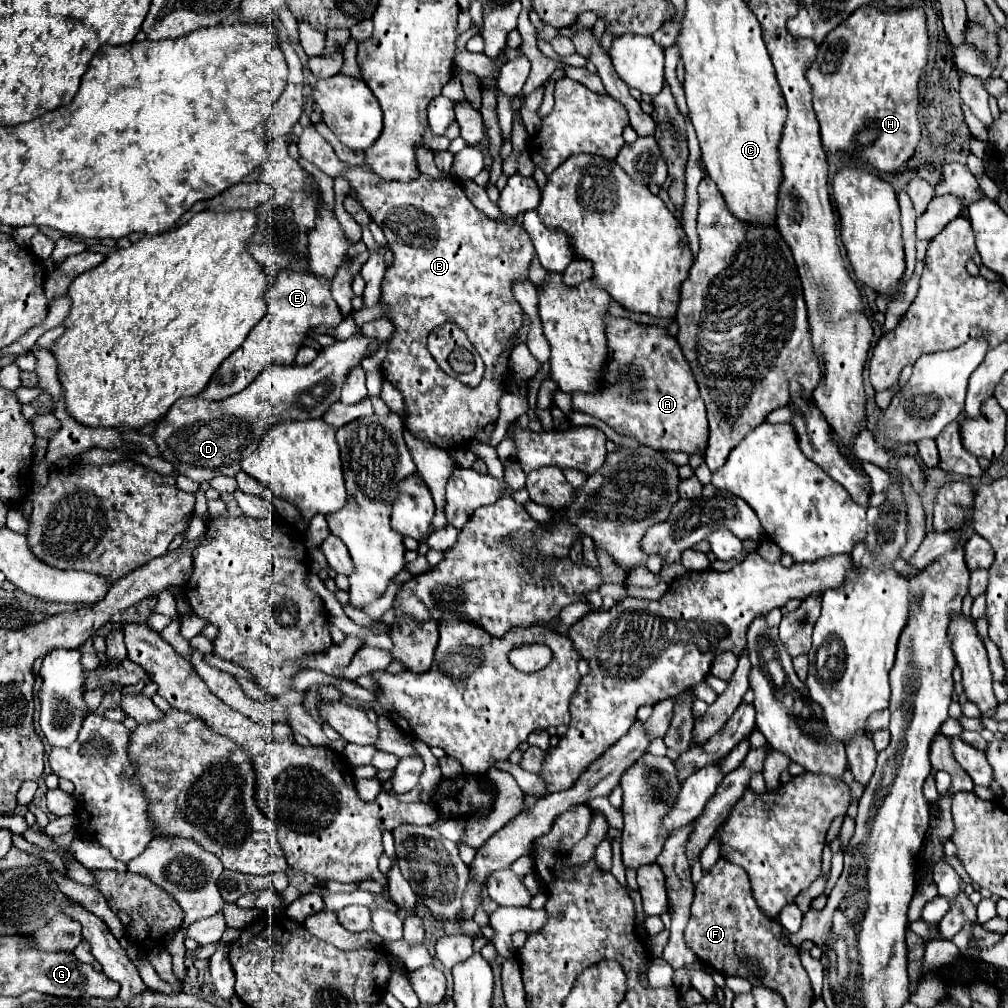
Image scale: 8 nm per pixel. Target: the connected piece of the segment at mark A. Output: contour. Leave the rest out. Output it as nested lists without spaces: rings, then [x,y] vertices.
[[[607,316],[607,342],[609,342],[609,358],[607,358],[607,372],[605,384],[599,394],[575,394],[573,408],[577,412],[585,412],[591,416],[601,418],[607,422],[615,432],[633,436],[641,444],[653,450],[673,450],[685,454],[697,454],[707,448],[709,426],[705,416],[705,404],[699,396],[697,382],[685,362],[681,346],[677,340],[667,334],[665,328],[659,326],[643,326],[625,318]]]

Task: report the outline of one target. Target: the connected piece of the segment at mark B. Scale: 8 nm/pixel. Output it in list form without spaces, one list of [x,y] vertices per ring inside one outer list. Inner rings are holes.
[[[313,126],[305,128],[299,138],[299,152],[305,160],[315,164],[329,176],[345,176],[349,178],[351,188],[359,194],[361,204],[371,214],[373,222],[381,226],[387,246],[393,252],[393,266],[387,270],[383,280],[381,304],[387,306],[385,318],[395,326],[395,334],[387,340],[387,358],[383,360],[385,378],[401,390],[405,398],[405,428],[413,432],[417,438],[423,438],[443,450],[463,448],[477,432],[481,432],[487,424],[497,422],[499,418],[499,400],[505,394],[505,384],[497,384],[493,378],[493,370],[497,366],[499,356],[511,348],[511,338],[517,336],[523,326],[523,310],[513,296],[513,282],[529,278],[529,264],[535,258],[535,250],[529,234],[513,216],[501,216],[497,220],[487,218],[481,210],[477,210],[471,200],[465,196],[463,186],[455,178],[433,180],[429,176],[419,176],[413,182],[381,182],[373,172],[365,166],[347,168],[333,152],[331,144],[323,140]],[[453,322],[457,324],[475,346],[479,356],[485,362],[485,378],[471,394],[471,388],[465,388],[455,378],[447,376],[439,370],[437,362],[427,350],[427,336],[433,328]]]

